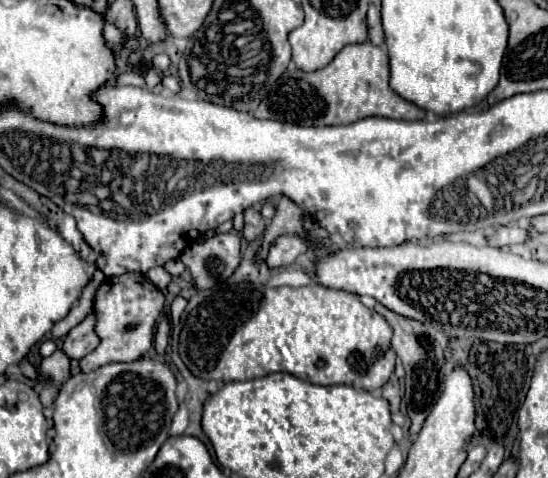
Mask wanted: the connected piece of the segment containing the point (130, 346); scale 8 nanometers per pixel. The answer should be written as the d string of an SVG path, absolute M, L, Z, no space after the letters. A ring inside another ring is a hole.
M127 272L121 276L105 278L95 292L95 316L97 316L97 334L101 344L87 356L79 360L83 372L91 372L103 364L111 362L131 362L143 358L153 346L153 326L163 310L163 294L161 290L147 280L145 274ZM129 324L139 324L133 330L127 330Z

